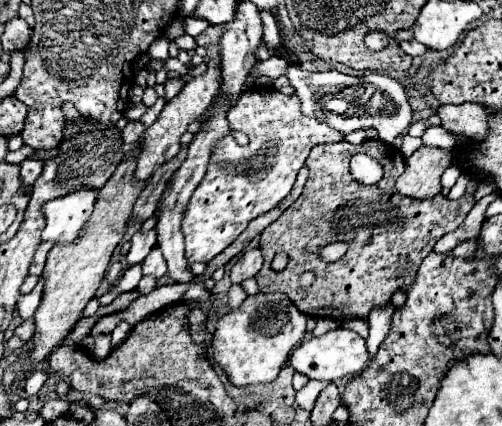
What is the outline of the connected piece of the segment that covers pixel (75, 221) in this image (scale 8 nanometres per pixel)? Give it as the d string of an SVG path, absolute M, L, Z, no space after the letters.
M76 190L68 196L50 200L42 206L46 216L46 228L42 230L42 242L68 244L72 242L88 216L92 214L92 204L96 200L96 190Z

